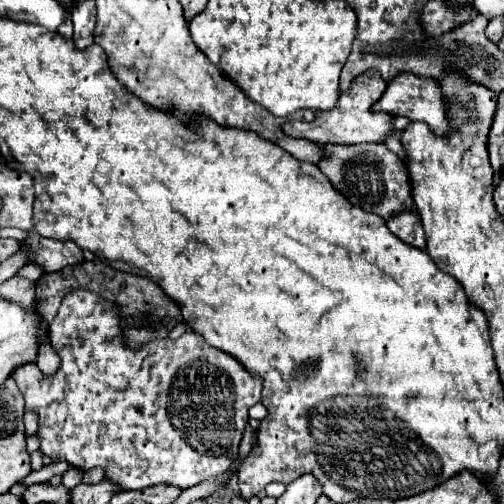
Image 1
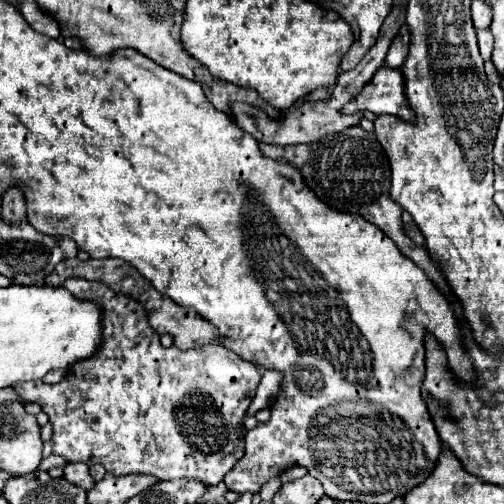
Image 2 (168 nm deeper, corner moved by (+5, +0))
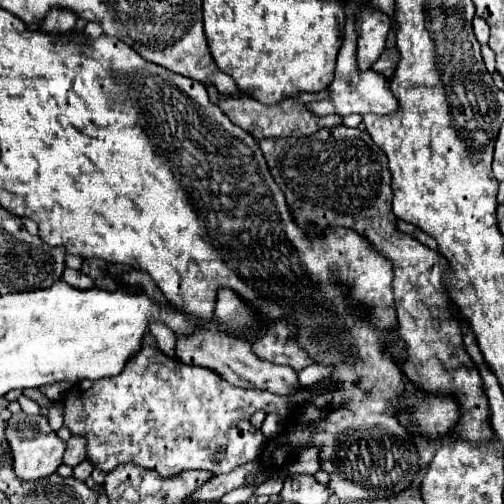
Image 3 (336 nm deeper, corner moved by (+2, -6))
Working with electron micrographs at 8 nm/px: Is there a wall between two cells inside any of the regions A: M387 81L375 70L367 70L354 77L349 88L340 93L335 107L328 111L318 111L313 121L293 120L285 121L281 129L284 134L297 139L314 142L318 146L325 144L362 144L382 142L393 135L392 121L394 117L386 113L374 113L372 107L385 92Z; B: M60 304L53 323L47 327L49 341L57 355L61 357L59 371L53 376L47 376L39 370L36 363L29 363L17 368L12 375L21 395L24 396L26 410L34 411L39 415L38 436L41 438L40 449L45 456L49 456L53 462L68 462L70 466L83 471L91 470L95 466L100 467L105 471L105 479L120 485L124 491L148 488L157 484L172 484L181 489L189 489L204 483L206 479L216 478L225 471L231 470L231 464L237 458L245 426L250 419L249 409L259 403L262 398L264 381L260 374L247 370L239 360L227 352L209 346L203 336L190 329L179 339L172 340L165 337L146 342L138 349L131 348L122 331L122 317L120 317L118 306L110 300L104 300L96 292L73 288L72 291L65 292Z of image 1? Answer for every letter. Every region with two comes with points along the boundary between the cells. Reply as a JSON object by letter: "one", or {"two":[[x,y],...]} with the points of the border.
{"A":"one","B":"one"}

